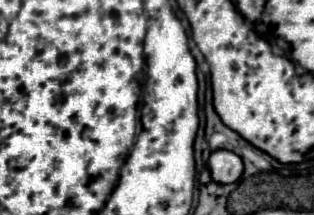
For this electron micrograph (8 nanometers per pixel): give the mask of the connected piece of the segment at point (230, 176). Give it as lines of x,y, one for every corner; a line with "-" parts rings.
216,150
210,154
212,178
220,184
232,184
242,176
242,158
230,150

